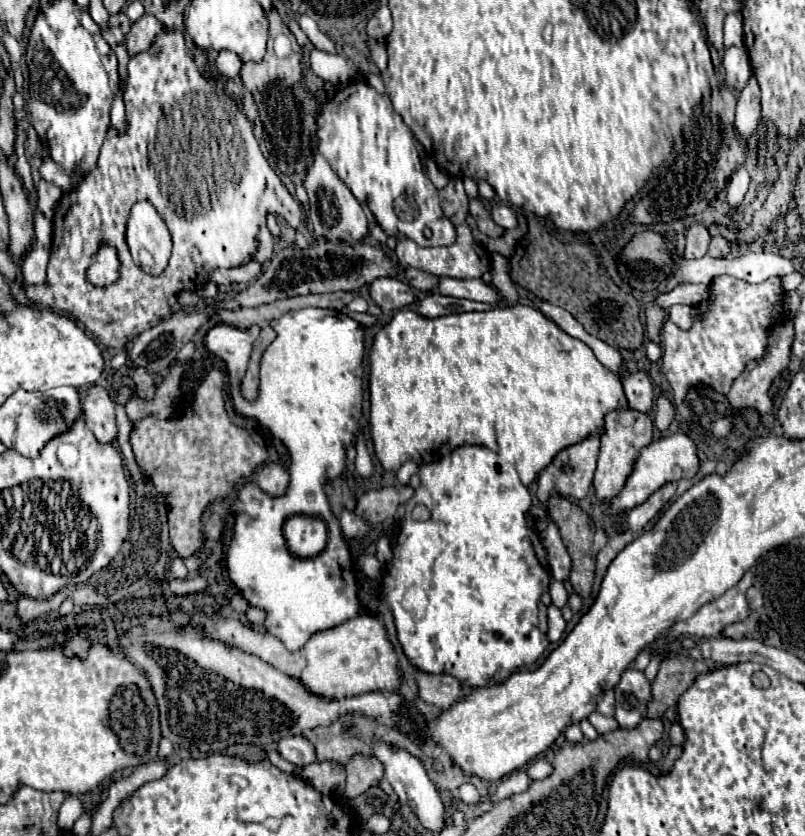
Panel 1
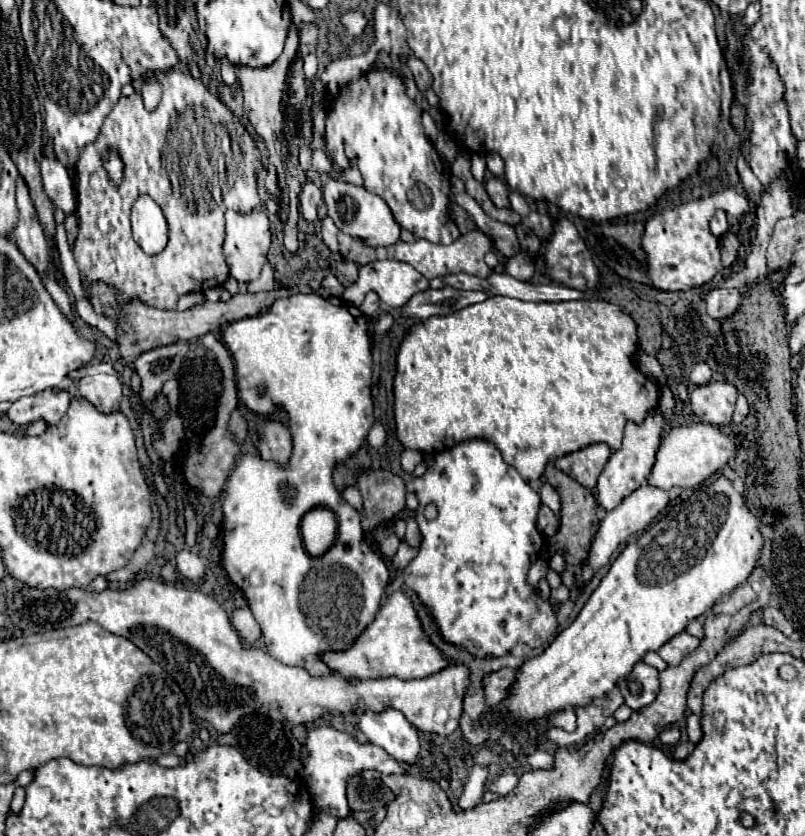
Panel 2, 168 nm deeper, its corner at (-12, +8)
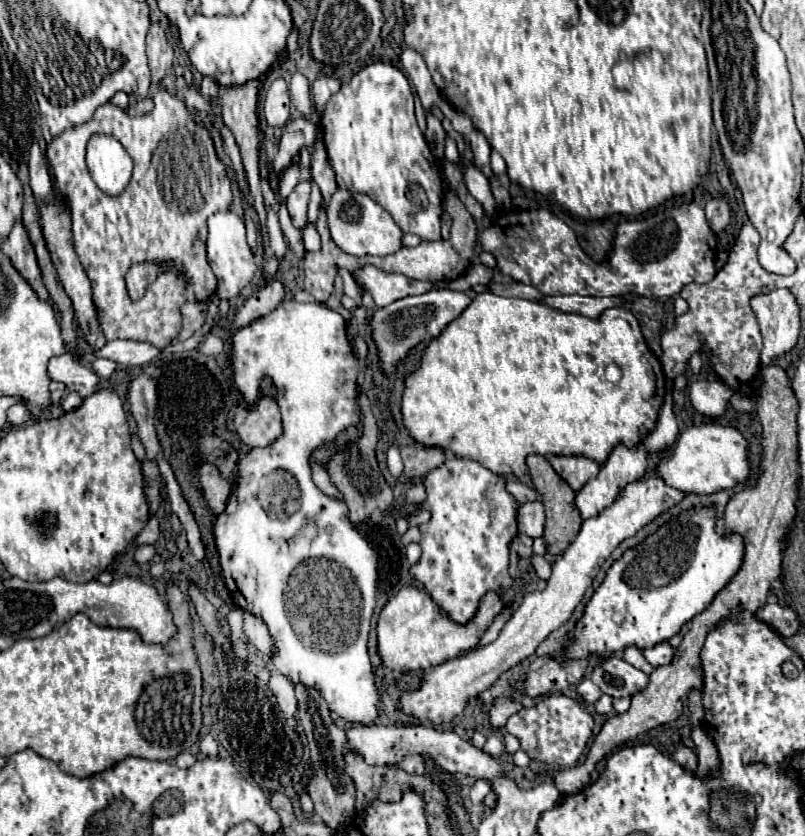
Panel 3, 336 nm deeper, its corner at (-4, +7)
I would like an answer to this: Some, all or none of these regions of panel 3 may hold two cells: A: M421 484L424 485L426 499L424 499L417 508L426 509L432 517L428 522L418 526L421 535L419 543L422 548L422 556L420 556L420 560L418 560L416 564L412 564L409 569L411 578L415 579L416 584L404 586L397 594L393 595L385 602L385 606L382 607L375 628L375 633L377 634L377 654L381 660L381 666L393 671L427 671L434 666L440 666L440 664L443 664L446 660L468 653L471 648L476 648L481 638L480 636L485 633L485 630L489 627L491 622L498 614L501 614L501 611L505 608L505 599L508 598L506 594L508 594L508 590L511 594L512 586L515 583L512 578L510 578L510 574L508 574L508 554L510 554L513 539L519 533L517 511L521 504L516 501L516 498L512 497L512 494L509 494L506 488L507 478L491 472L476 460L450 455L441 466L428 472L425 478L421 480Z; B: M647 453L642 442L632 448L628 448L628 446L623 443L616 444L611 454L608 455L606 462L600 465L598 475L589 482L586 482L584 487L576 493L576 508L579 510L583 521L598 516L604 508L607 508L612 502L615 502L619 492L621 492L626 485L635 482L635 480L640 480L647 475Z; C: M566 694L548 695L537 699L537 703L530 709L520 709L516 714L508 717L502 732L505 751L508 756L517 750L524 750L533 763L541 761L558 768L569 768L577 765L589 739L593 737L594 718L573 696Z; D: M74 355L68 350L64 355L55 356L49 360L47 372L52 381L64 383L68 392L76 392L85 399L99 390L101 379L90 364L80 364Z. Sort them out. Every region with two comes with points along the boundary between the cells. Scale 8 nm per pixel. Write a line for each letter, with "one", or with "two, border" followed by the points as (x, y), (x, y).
A: two, border (416, 584), (459, 624), (473, 618), (481, 599), (489, 591), (499, 594), (504, 599)
B: one
C: two, border (504, 730), (512, 733), (519, 740), (521, 749)
D: one

